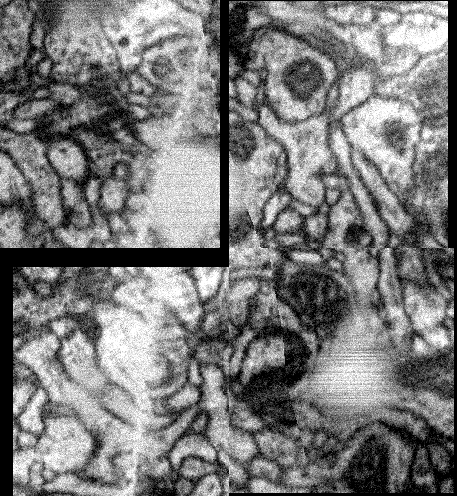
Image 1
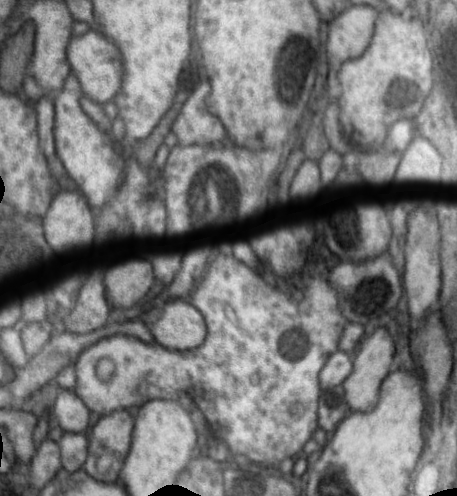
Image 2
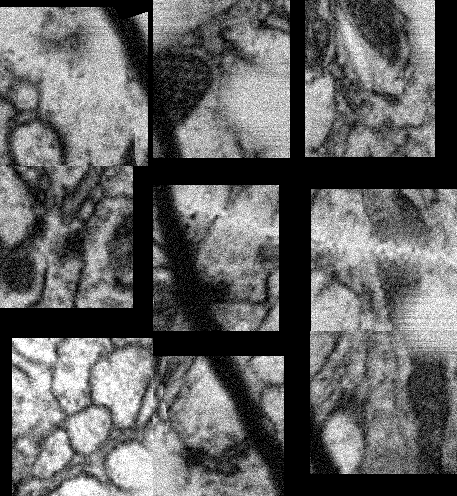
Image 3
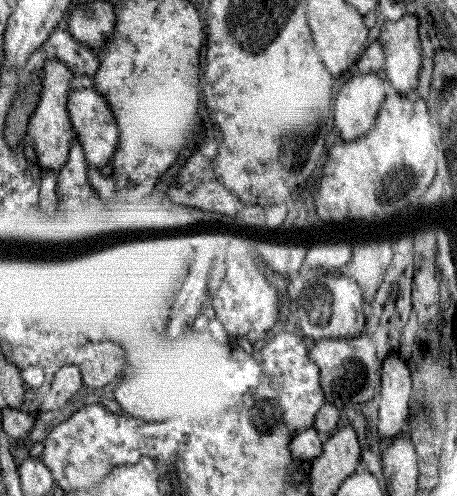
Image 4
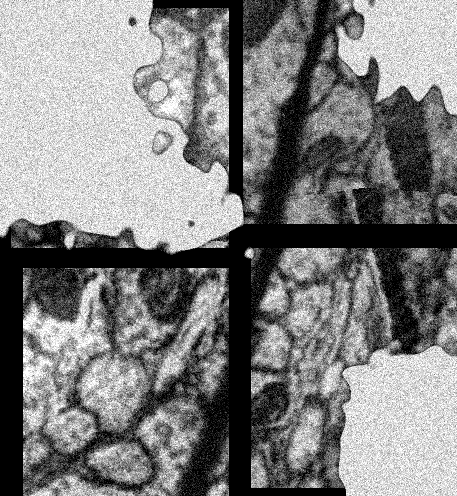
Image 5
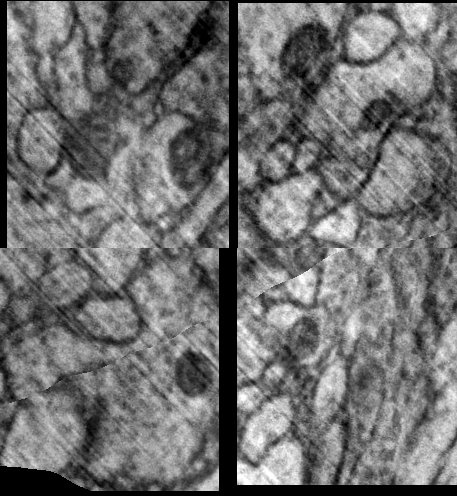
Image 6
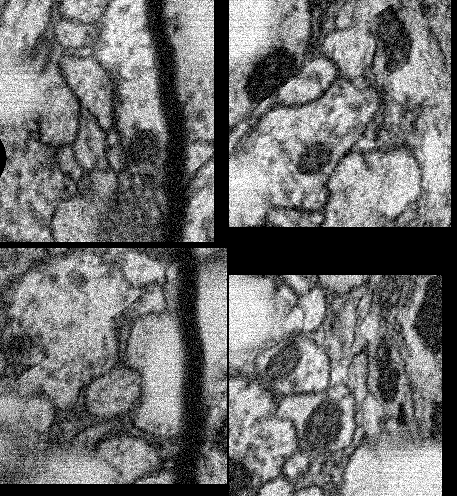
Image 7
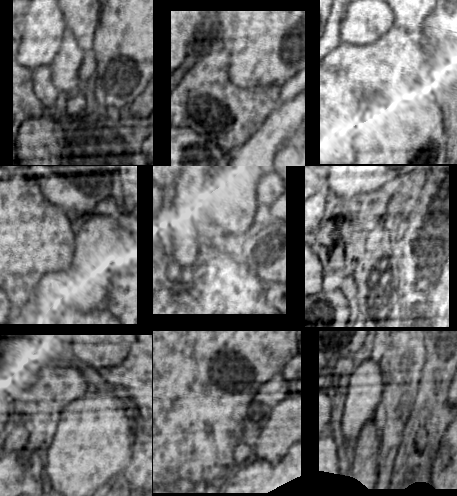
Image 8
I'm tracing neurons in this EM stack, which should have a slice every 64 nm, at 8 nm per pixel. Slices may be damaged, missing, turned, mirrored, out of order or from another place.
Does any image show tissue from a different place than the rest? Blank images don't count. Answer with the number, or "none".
1

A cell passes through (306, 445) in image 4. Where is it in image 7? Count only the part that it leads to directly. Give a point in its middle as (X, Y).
(275, 493)

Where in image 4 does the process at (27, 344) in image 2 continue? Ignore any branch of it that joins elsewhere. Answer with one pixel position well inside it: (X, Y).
(15, 423)

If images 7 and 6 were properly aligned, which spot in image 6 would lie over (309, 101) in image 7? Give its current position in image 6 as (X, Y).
(375, 59)

